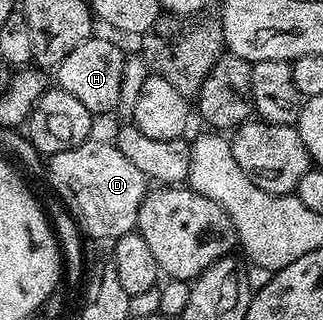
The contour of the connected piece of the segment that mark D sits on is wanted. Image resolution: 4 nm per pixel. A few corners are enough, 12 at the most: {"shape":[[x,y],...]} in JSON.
{"shape":[[116,142],[48,156],[49,183],[86,236],[137,226],[150,180]]}

